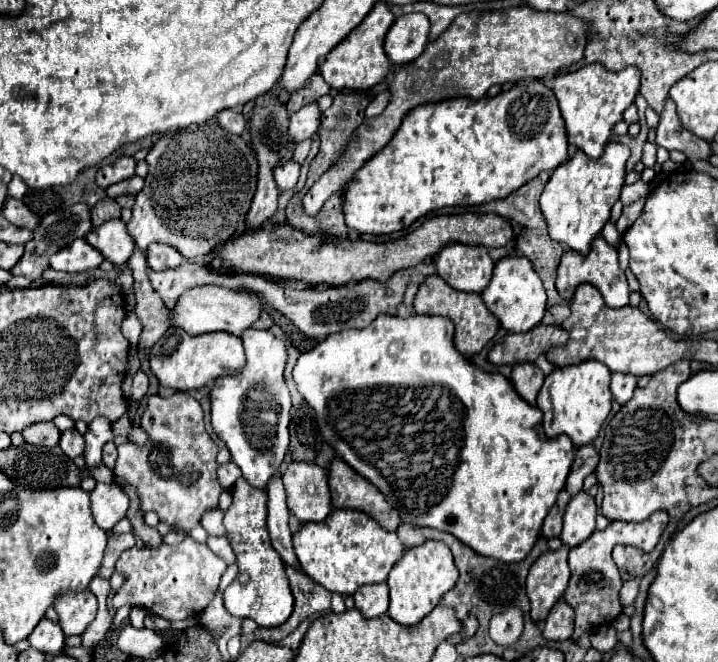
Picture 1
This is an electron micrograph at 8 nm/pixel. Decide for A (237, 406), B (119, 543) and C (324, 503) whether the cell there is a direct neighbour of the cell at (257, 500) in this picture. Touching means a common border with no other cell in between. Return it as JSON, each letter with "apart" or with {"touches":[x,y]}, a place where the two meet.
{"A":{"touches":[252,485]},"B":"apart","C":"apart"}

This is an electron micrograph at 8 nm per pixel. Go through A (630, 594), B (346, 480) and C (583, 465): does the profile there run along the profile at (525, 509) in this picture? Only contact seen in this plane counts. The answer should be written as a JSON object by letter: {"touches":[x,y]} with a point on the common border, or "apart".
{"A":"apart","B":{"touches":[373,484]},"C":{"touches":[570,468]}}

